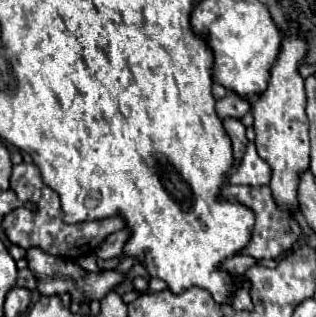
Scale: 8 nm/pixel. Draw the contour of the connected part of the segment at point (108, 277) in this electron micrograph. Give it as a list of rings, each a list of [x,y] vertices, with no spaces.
[[[30,247],[28,255],[28,269],[34,273],[38,281],[38,291],[42,295],[60,295],[70,293],[74,301],[90,301],[90,299],[102,299],[108,291],[112,291],[120,281],[122,273],[116,271],[102,271],[102,273],[86,273],[82,267],[74,265],[70,259],[60,259],[54,255],[48,255],[46,251],[40,251],[40,247]]]

